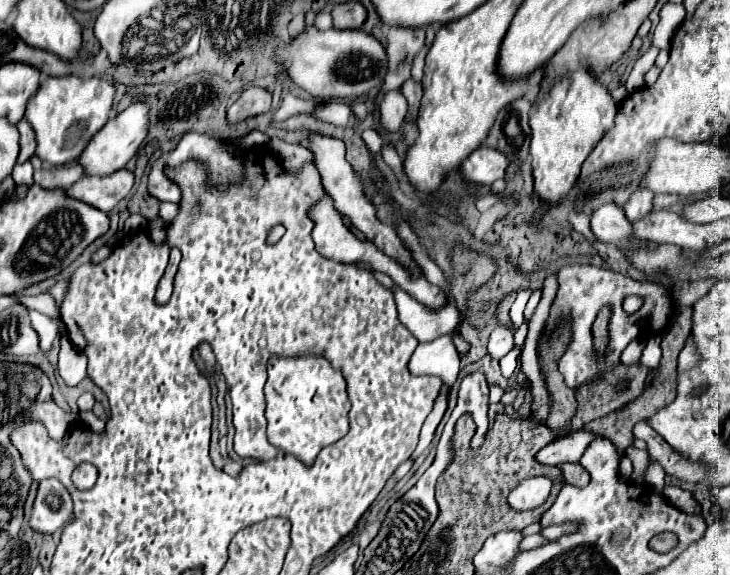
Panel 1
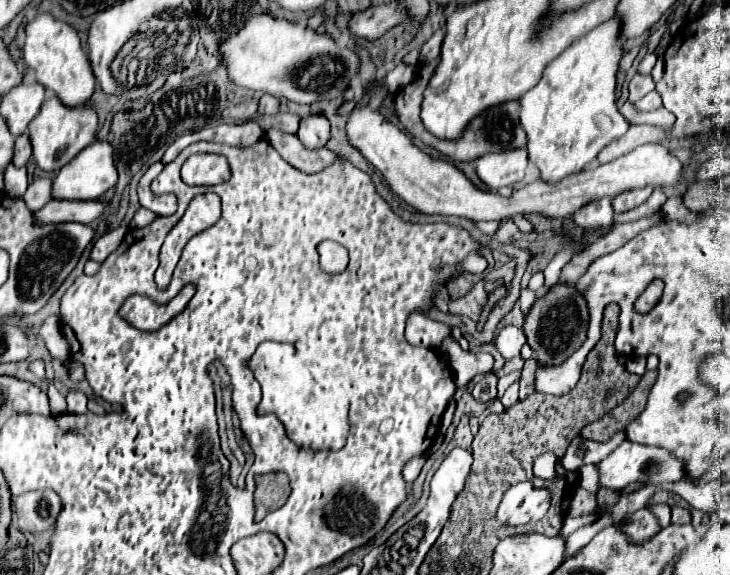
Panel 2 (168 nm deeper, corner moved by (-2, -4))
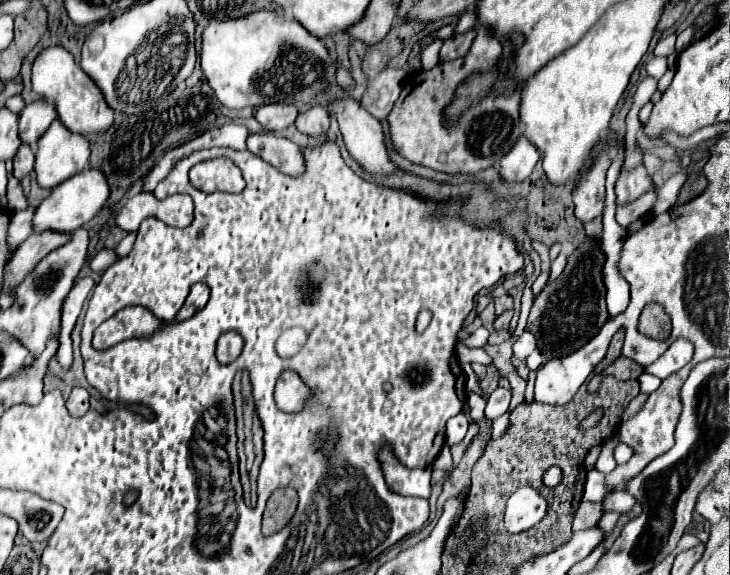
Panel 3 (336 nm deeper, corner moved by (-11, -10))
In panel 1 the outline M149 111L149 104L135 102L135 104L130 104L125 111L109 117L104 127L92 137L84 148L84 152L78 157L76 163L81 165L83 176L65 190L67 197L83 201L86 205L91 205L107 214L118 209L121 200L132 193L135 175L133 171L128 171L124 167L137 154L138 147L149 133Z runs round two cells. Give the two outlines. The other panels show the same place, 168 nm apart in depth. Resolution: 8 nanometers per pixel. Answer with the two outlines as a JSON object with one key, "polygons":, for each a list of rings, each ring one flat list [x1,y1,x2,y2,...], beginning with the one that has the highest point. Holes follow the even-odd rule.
{"polygons":[[[135,102,135,104,130,104,125,111,109,117,107,123,92,137,76,161,83,169,83,176,102,178,126,167,130,159,137,154,138,147,145,141,149,133,149,111,149,104]],[[122,168,106,177,85,177,75,181,65,190,67,197,83,201,100,212,110,214,116,211,124,198,131,195,135,175]]]}

